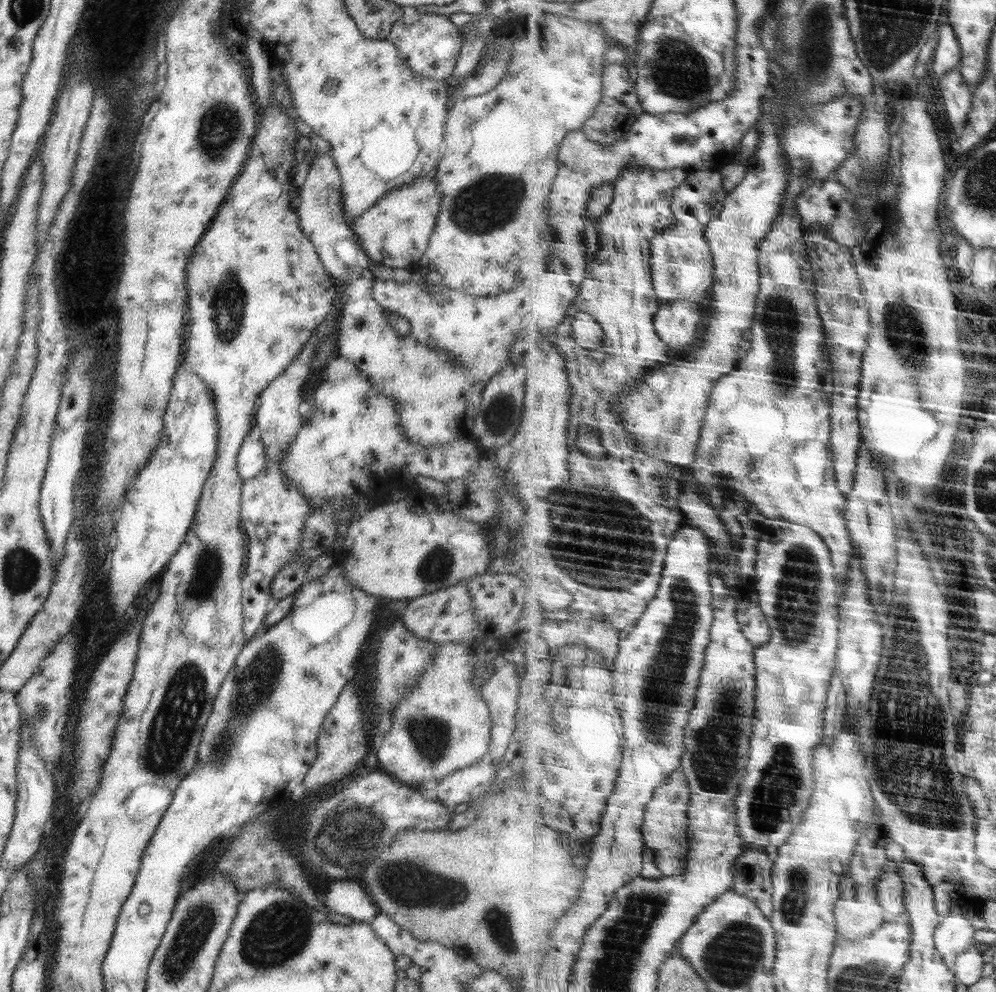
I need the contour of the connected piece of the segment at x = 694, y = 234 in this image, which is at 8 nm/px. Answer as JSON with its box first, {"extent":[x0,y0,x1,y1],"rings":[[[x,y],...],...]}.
{"extent":[652,169,729,302],"rings":[[[710,169],[692,171],[688,180],[674,193],[673,210],[678,221],[652,239],[654,286],[662,302],[676,299],[708,300],[711,297],[716,266],[706,228],[724,211],[729,193],[722,185],[722,173]]]}

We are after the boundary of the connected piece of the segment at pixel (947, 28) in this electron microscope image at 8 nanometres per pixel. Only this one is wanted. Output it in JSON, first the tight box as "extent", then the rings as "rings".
{"extent":[933,21,963,81],"rings":[[[948,21],[940,26],[940,30],[939,47],[933,65],[938,81],[951,70],[960,67],[963,58],[962,43],[954,25]]]}

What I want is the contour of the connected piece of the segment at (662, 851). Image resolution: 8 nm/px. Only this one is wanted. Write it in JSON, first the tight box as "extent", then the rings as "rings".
{"extent":[642,768,693,876],"rings":[[[681,768],[670,774],[670,780],[658,788],[654,800],[646,810],[646,822],[642,826],[645,832],[646,844],[655,850],[654,863],[664,872],[664,876],[682,876],[688,867],[690,854],[689,810],[693,802],[693,789],[689,776]]]}

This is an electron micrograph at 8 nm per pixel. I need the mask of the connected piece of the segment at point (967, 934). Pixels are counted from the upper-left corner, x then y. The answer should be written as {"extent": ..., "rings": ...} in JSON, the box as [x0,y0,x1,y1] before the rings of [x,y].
{"extent":[936,914,978,965],"rings":[[[964,914],[948,916],[938,926],[936,940],[938,940],[938,950],[950,965],[953,965],[956,958],[963,952],[978,945],[977,931],[974,930],[972,922]]]}

